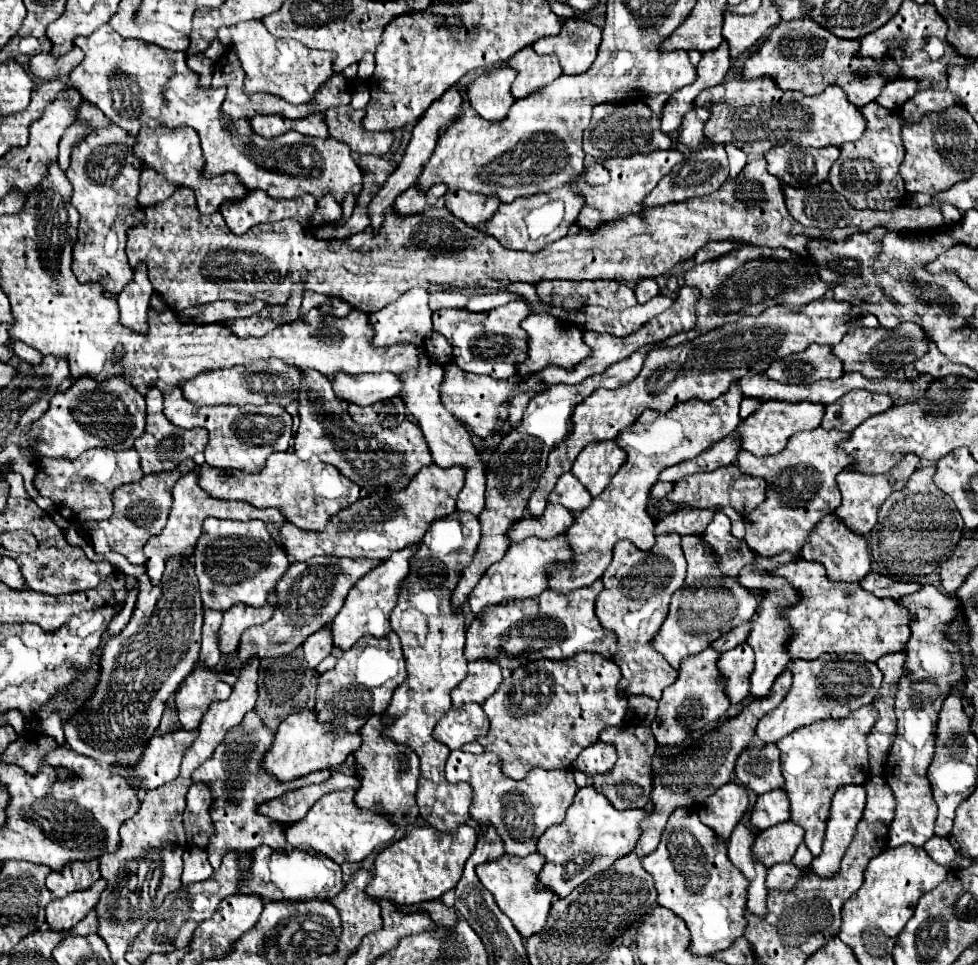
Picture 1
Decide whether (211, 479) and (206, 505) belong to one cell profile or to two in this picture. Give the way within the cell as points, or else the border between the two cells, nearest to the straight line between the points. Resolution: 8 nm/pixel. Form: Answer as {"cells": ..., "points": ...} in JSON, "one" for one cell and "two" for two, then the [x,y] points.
{"cells":"two","points":[[197,471],[198,484],[212,498],[248,502],[248,504],[259,509],[277,508],[281,510],[285,517]]}

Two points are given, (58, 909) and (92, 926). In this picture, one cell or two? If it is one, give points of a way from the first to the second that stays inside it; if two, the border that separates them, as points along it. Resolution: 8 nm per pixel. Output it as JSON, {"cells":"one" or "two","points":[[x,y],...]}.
{"cells":"two","points":[[68,933],[72,928],[76,927],[76,924],[79,924],[86,917],[86,914],[88,914],[90,910],[95,909]]}

